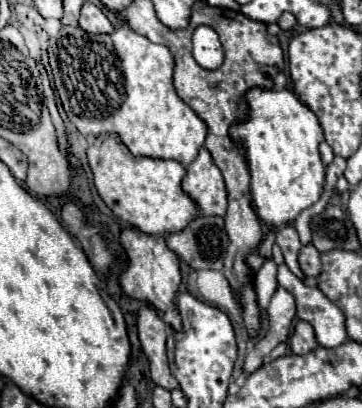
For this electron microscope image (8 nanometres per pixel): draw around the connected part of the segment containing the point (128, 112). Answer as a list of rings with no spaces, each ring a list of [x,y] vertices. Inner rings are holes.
[[[61,27],[55,37],[49,39],[49,65],[53,71],[53,83],[63,103],[69,121],[81,135],[117,133],[129,151],[137,157],[173,159],[183,167],[195,161],[203,147],[207,125],[197,113],[175,93],[173,87],[173,55],[165,45],[153,43],[147,37],[135,33],[129,27],[119,27],[111,35],[85,33],[81,27]]]

